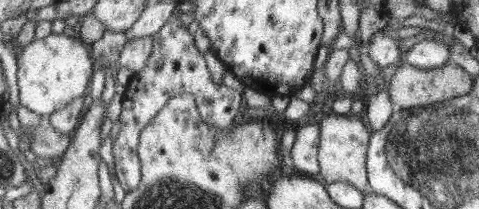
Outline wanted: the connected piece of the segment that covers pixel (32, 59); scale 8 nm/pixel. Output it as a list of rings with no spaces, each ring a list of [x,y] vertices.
[[[57,33],[33,40],[17,59],[17,65],[21,105],[45,119],[72,101],[87,96],[93,73],[98,67],[91,46],[83,39]]]

